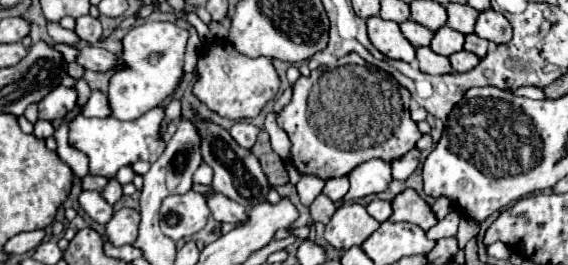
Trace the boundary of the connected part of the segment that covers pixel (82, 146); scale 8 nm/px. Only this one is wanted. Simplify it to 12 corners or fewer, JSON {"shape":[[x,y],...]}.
{"shape":[[161,106],[131,122],[113,116],[69,124],[89,174],[115,178],[163,154]]}

